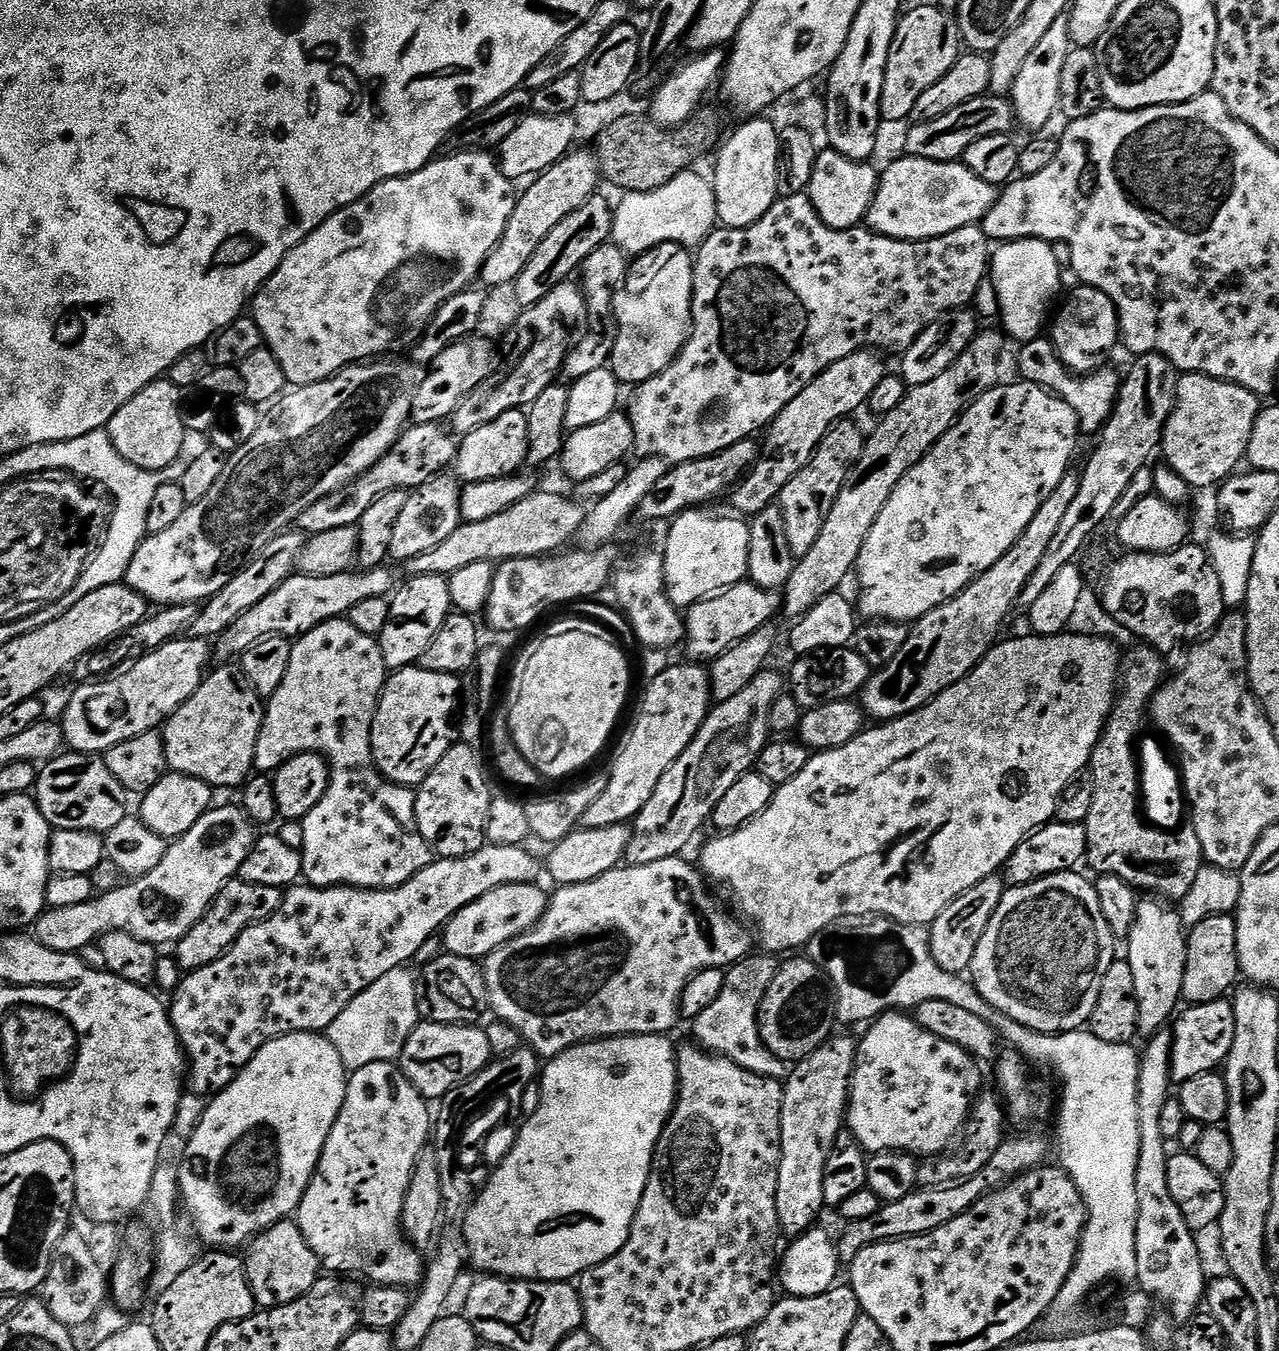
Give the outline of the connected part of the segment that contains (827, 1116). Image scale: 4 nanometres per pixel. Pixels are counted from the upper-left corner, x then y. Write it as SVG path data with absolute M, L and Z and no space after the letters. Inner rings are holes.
M833 1034L824 1041L818 1050L814 1050L805 1060L795 1061L787 1080L783 1081L784 1097L780 1115L780 1165L778 1166L778 1222L785 1237L795 1238L817 1223L820 1211L825 1211L822 1194L822 1178L826 1174L826 1158L832 1149L834 1138L846 1124L848 1111L848 1085L856 1065L857 1037Z

